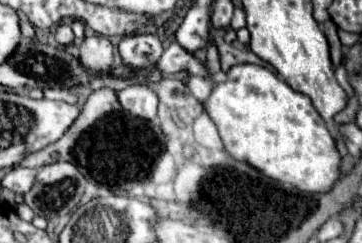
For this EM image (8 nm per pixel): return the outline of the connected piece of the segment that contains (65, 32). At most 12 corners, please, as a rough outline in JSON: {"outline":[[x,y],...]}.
{"outline":[[59,25],[55,39],[59,45],[73,43],[73,31],[69,25]]}

